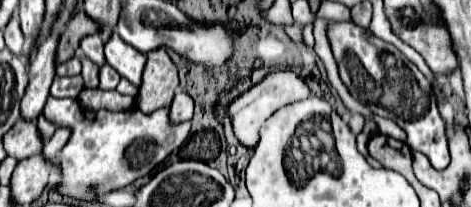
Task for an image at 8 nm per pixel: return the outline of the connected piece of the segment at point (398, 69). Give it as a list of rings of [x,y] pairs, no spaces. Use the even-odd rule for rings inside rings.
[[[331,22],[327,34],[339,64],[341,80],[351,96],[367,106],[375,116],[397,122],[407,134],[407,146],[423,152],[435,170],[445,170],[449,164],[445,120],[437,110],[431,82],[421,74],[421,70],[395,46],[371,36],[365,28],[353,22]]]

